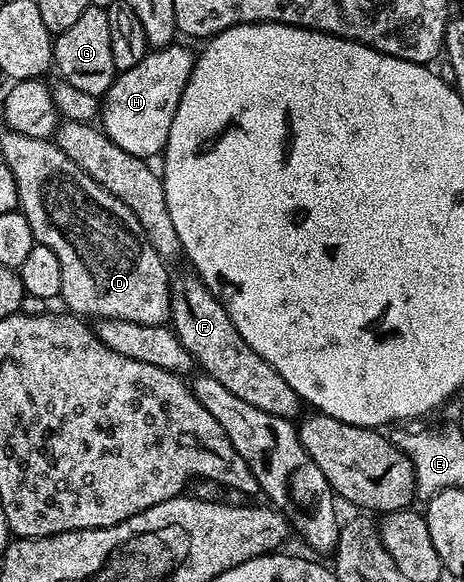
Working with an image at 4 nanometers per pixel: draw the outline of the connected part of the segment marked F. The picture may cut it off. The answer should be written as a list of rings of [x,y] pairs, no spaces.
[[[187,271],[171,275],[169,326],[181,345],[185,345],[185,349],[191,354],[198,370],[221,381],[221,385],[229,389],[229,393],[241,397],[241,401],[246,401],[248,405],[265,409],[265,413],[273,413],[273,417],[294,420],[300,414],[299,394],[289,385],[289,381],[285,381],[285,377],[281,377],[281,373],[277,373],[277,369],[273,369],[273,365],[269,365],[257,353],[253,353],[253,349],[249,349],[245,337],[237,333],[229,313],[216,301],[214,293],[203,284],[198,275]]]

